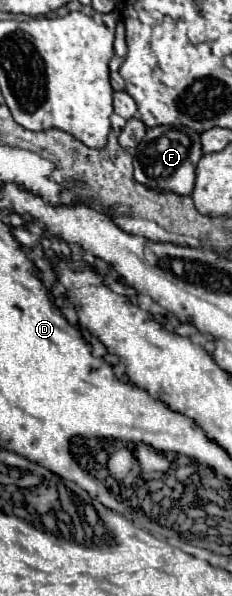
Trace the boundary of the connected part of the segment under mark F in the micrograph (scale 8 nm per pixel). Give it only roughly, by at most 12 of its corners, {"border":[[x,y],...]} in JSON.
{"border":[[185,126],[147,128],[135,180],[191,194],[201,152]]}

